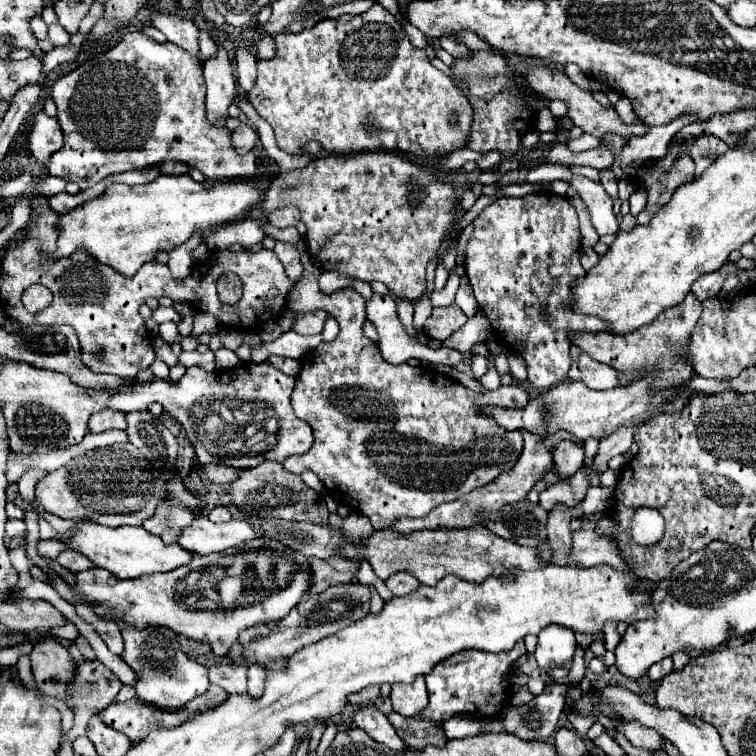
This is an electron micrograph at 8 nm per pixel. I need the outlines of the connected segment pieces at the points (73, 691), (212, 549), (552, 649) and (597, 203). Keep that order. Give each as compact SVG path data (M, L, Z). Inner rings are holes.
M86 659L76 663L74 679L68 687L70 701L78 705L78 709L74 709L74 727L70 731L70 739L74 739L86 733L92 715L100 713L114 701L122 683L104 663L98 659Z
M234 515L228 523L212 523L208 517L196 517L194 523L178 537L178 545L188 551L206 555L226 551L228 547L236 547L252 539L260 539L260 535L260 527L254 527L238 515Z
M544 627L538 635L534 657L542 671L546 671L552 679L562 681L566 677L564 665L572 661L574 651L574 631L566 631L566 627Z
M572 175L568 185L572 189L576 189L580 199L586 203L586 207L590 211L592 225L596 227L596 231L600 235L616 233L620 229L616 215L612 213L612 199L608 197L608 193L602 189L600 183L594 183L582 175Z

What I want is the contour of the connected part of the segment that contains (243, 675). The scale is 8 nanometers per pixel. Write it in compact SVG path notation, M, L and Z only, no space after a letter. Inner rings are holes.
M222 661L212 665L210 669L210 683L220 685L226 693L244 693L248 681L248 667L236 665L230 661Z

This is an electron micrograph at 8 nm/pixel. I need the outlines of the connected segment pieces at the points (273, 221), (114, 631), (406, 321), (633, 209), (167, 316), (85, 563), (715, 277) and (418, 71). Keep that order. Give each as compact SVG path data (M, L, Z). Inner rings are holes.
M286 207L286 209L272 211L272 213L268 215L268 221L270 221L270 225L282 229L282 227L296 225L296 223L300 221L300 215L298 215L298 209L296 209L296 207Z
M98 619L96 623L92 623L96 627L96 633L106 641L108 649L114 653L114 655L120 655L124 651L124 641L122 641L122 635L120 635L120 629L112 623L112 621L104 621Z
M398 301L398 317L400 317L400 323L404 325L404 329L406 329L407 332L415 332L413 327L413 313L414 305L412 305L412 303L402 303L402 301Z
M638 187L629 198L630 214L637 216L644 209L647 203L646 191Z
M158 307L158 309L154 309L152 319L158 321L158 323L164 323L164 321L174 321L174 323L178 323L182 317L176 313L174 307Z
M70 549L62 551L62 553L56 557L56 561L58 561L62 567L66 567L66 569L70 569L70 571L74 571L74 573L94 567L82 553L76 553L76 551L70 551Z
M712 271L698 277L698 281L692 287L692 293L698 295L700 301L704 301L708 297L716 297L722 289L722 283L724 283L724 275L720 271Z
M374 3L368 11L364 11L360 15L342 15L338 19L322 19L312 29L304 29L300 33L276 33L274 41L276 41L276 55L270 61L258 61L258 79L256 79L256 85L252 87L252 91L248 93L248 101L254 105L254 109L260 113L260 117L264 117L272 125L278 147L282 151L296 155L296 153L300 153L300 147L304 147L308 141L316 139L322 143L322 147L326 151L334 151L334 153L360 153L360 151L384 149L384 151L402 151L402 153L414 153L414 155L436 155L436 153L450 153L454 149L460 149L466 143L466 137L470 135L472 117L474 117L470 101L450 81L450 77L446 77L440 69L436 69L430 63L424 49L412 47L400 21L390 11L386 11L380 3ZM450 113L458 115L456 125L450 123Z

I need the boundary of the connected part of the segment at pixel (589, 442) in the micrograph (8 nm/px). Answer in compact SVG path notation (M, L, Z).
M590 438L587 439L584 443L584 454L585 454L585 460L584 463L586 466L589 466L592 464L593 458L597 453L598 445L600 440Z

